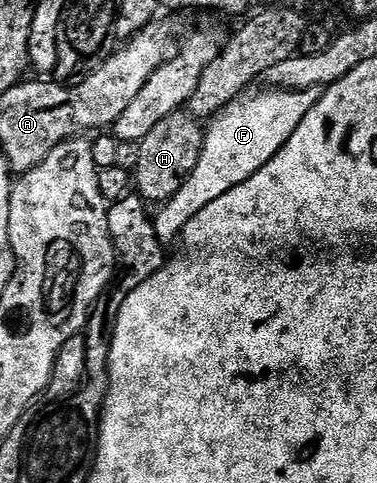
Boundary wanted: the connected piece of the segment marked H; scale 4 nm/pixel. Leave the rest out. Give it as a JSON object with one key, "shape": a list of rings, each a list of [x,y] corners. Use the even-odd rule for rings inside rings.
{"shape":[[[186,112],[170,114],[158,122],[149,136],[138,142],[140,156],[133,171],[133,186],[139,197],[148,204],[165,204],[177,196],[177,192],[181,192],[181,184],[185,184],[193,168],[197,168],[204,137],[205,130],[200,119],[192,118]]]}

